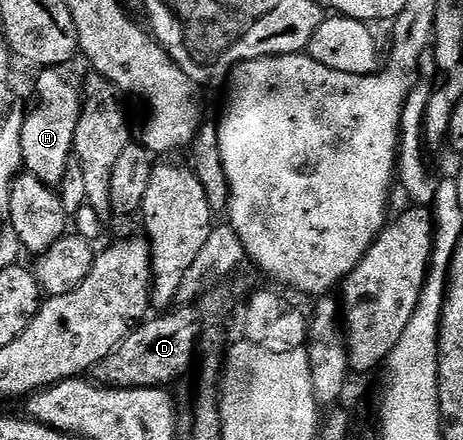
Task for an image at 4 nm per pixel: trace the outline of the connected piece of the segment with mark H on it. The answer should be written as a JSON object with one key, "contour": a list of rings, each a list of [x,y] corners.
{"contour":[[[42,69],[38,75],[38,104],[29,108],[22,126],[22,166],[29,174],[49,185],[61,184],[68,161],[74,153],[76,125],[82,112],[83,96],[58,69]]]}

